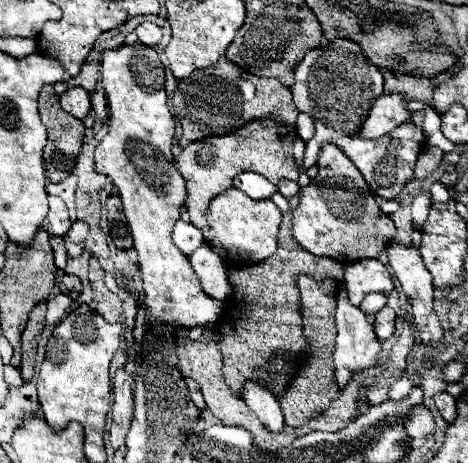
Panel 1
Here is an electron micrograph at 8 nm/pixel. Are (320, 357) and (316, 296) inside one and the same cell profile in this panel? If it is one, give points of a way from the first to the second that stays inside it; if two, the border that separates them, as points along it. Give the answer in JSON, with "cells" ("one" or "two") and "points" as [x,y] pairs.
{"cells":"one","points":[[327,319],[324,308]]}

